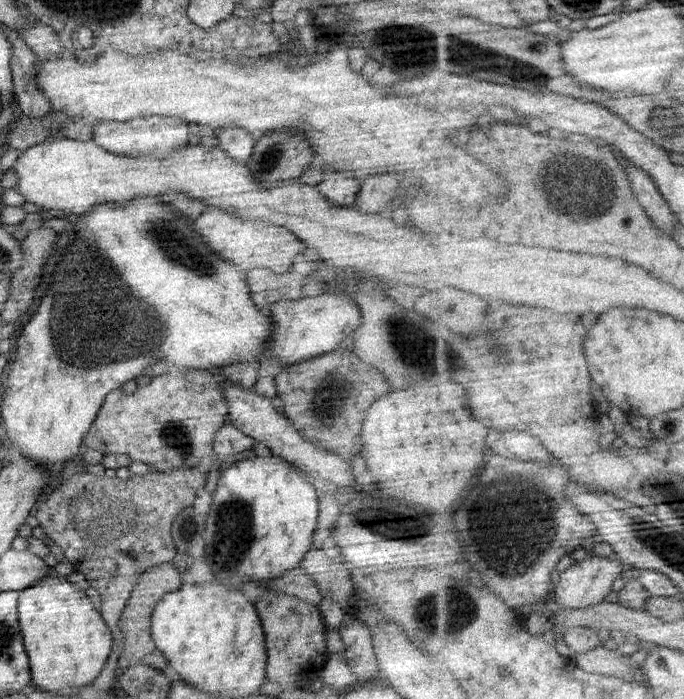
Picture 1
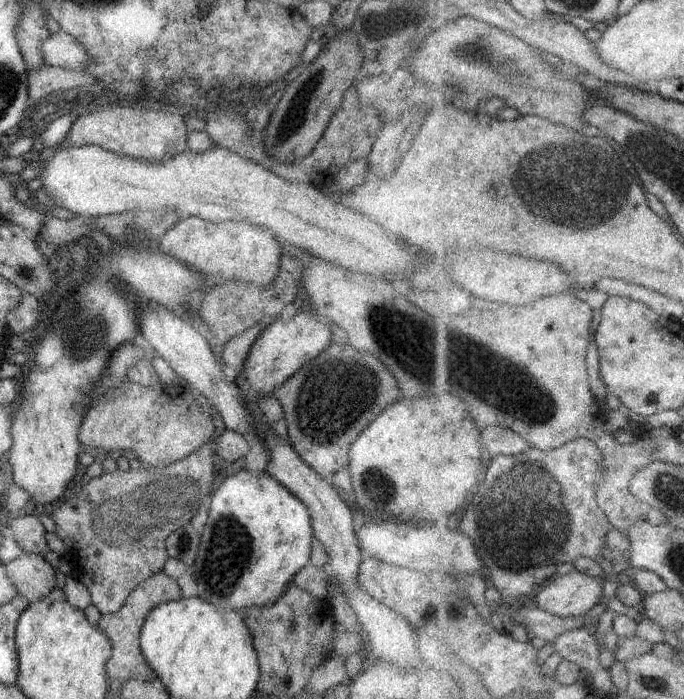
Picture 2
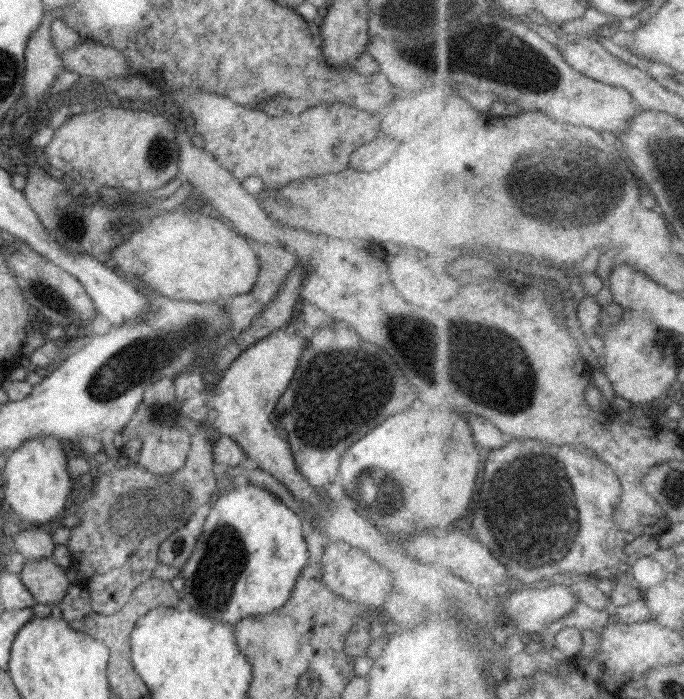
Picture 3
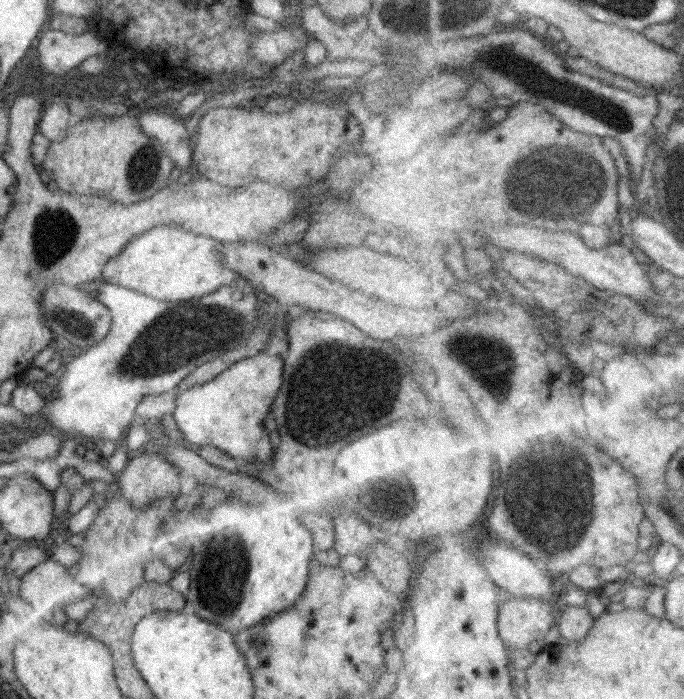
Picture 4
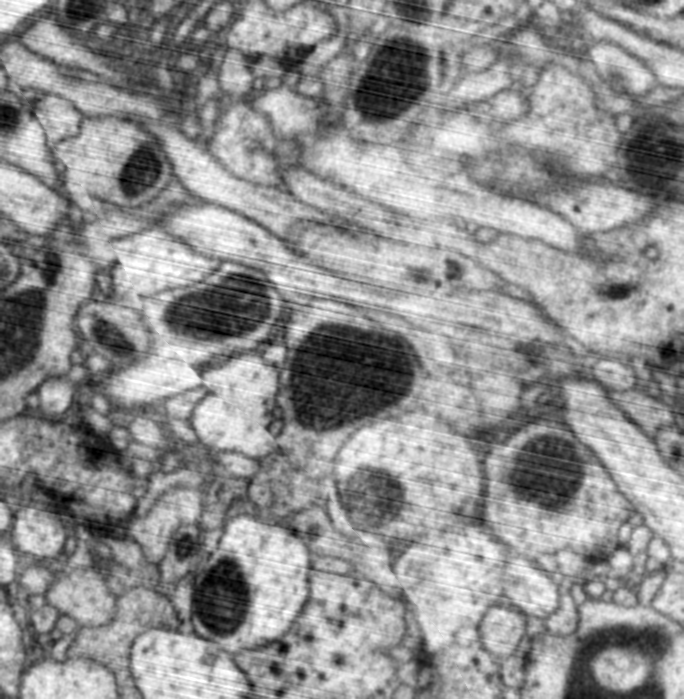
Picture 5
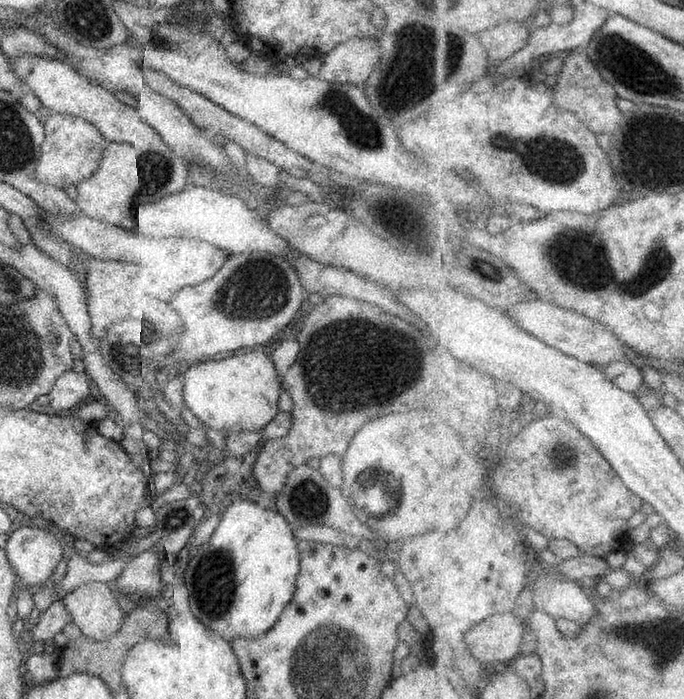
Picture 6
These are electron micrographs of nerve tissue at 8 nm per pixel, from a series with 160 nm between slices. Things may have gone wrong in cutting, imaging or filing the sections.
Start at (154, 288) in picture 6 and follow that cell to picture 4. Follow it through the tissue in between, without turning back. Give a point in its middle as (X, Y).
(168, 263)

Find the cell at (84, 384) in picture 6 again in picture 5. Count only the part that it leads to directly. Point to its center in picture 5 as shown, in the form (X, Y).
(56, 397)

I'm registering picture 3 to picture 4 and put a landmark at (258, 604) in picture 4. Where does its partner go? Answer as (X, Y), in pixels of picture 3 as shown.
(250, 607)

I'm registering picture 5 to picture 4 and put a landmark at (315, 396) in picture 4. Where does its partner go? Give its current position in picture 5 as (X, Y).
(316, 384)

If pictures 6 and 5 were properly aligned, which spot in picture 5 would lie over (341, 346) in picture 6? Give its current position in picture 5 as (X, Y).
(334, 352)

